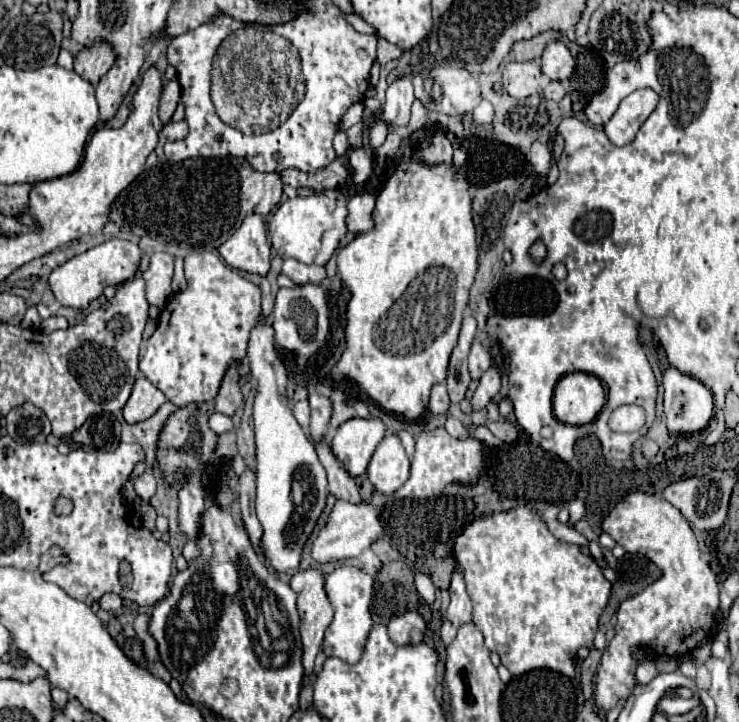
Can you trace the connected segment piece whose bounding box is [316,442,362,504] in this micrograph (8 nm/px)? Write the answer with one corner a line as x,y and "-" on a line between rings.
320,442
320,444
316,444
316,450
318,450
318,458
320,458
322,466
328,472
328,492
336,500
346,500
346,502
352,502
352,504
360,504
362,498
360,498
360,492
358,492
358,486
356,486
354,478
334,458
330,446
326,442

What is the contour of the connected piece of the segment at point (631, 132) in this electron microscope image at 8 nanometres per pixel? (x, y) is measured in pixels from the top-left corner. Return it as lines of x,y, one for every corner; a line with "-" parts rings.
650,88
634,90
630,96
626,96
620,102
614,116
604,124
604,132
610,138
610,142
616,146
626,146
628,142
632,142
638,128
656,108
658,100
660,96

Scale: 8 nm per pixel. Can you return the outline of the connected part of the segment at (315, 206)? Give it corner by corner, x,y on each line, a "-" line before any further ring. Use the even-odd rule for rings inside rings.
344,188
316,192
306,198
284,200
272,214
272,220
268,222
268,232
270,232
274,250
282,258
296,258
304,264
326,266
332,254
336,252
336,248
340,246
342,238
348,234
348,228
346,228
348,200
350,200
350,194

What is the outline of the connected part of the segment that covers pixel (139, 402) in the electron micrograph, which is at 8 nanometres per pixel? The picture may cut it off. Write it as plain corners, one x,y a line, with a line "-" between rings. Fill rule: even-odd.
142,376
134,382
132,394
130,394
130,398
122,410
124,420
128,424
142,422
142,420
150,418
164,402
166,402
166,396
148,378

